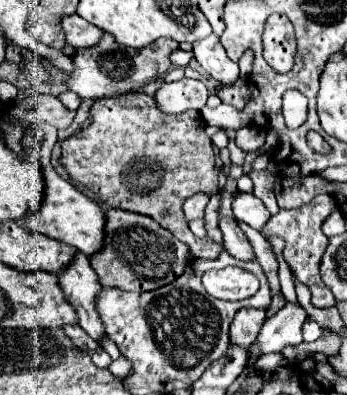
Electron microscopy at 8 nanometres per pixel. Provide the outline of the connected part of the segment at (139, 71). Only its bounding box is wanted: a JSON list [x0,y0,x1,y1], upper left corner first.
[69,34,179,100]

